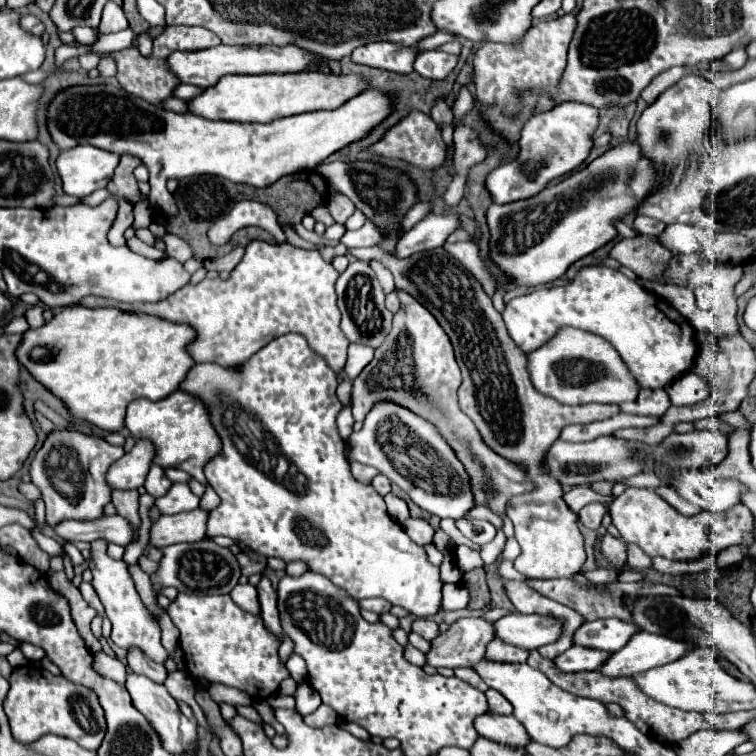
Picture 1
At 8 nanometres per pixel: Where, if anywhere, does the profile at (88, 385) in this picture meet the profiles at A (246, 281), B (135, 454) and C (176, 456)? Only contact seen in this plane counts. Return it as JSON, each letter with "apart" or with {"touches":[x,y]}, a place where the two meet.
{"A":{"touches":[153,315]},"B":"apart","C":{"touches":[147,399]}}

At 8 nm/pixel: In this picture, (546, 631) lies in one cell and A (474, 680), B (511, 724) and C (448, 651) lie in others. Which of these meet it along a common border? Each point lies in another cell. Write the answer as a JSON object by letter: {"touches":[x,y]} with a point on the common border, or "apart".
{"A":"apart","B":"apart","C":{"touches":[494,629]}}

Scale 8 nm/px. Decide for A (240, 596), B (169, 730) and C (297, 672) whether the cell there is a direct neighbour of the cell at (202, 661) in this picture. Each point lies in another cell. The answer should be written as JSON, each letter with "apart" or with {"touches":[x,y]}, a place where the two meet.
{"A":{"touches":[241,608]},"B":"apart","C":{"touches":[287,669]}}

